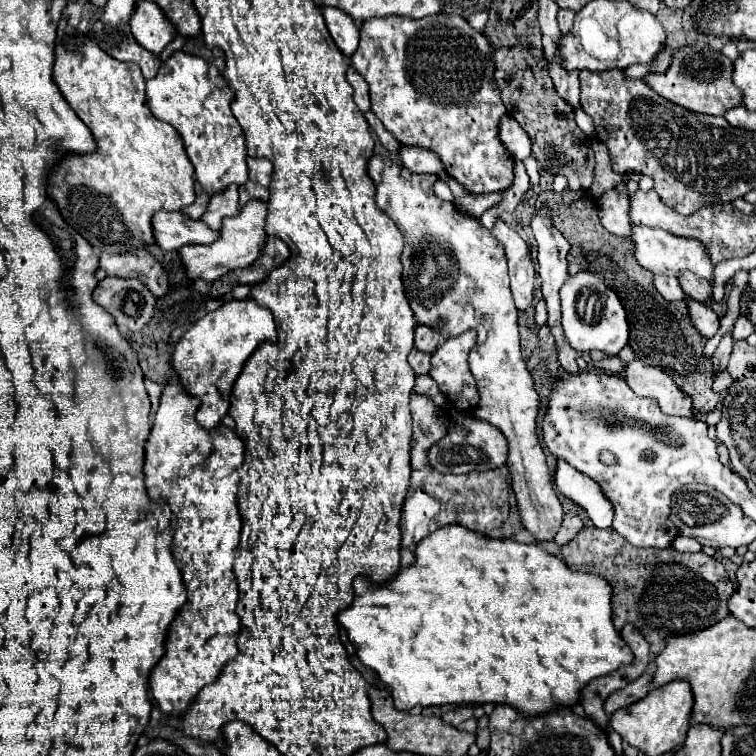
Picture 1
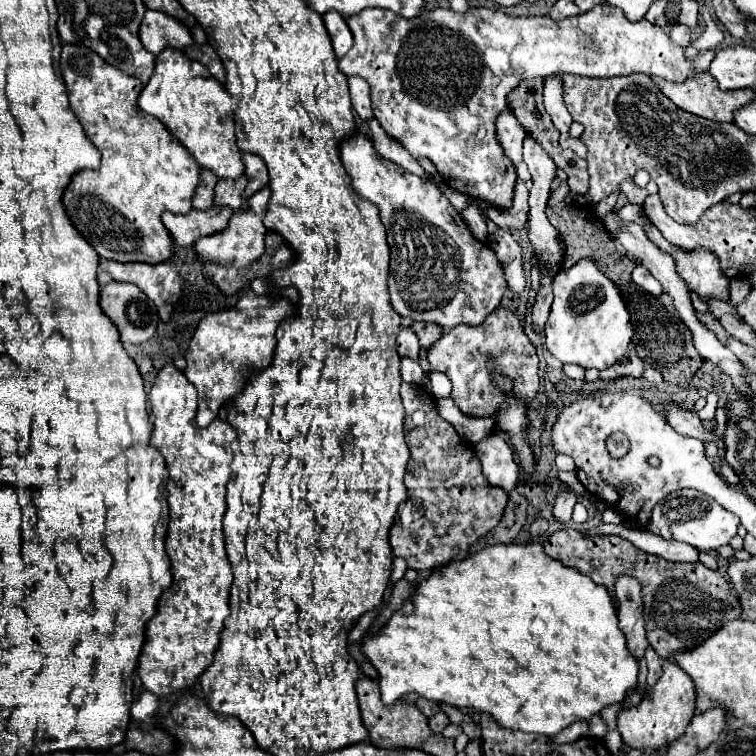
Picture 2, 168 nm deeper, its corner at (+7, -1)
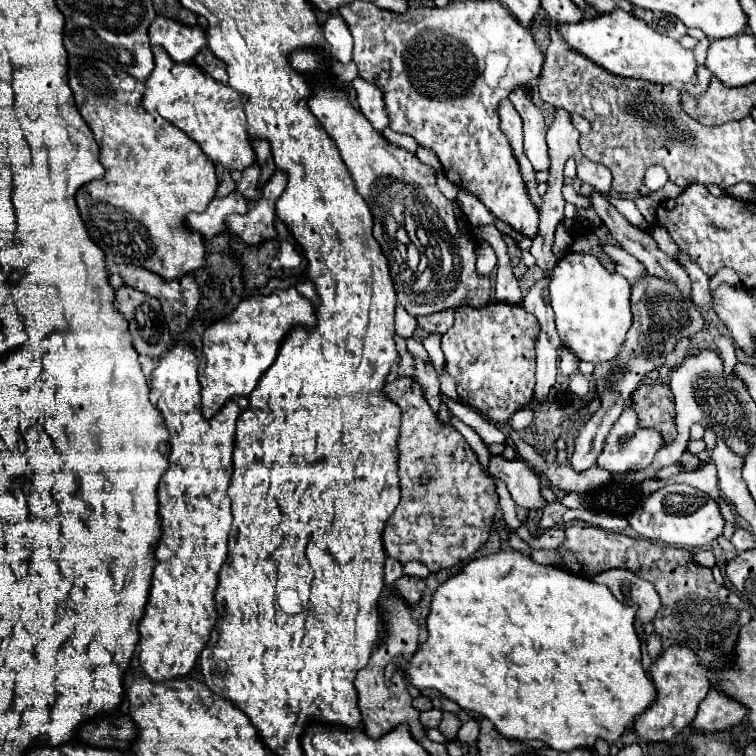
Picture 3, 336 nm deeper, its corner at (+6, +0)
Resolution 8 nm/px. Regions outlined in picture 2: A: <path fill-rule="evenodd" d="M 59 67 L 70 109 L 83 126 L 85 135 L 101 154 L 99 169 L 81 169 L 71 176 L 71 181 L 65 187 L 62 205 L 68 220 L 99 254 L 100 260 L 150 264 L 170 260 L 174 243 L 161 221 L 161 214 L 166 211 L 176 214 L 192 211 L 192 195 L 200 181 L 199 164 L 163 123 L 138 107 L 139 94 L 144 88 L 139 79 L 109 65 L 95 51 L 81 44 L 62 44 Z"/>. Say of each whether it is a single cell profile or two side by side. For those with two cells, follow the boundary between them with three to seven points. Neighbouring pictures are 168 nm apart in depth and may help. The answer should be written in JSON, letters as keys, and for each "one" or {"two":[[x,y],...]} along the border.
{"A":"one"}

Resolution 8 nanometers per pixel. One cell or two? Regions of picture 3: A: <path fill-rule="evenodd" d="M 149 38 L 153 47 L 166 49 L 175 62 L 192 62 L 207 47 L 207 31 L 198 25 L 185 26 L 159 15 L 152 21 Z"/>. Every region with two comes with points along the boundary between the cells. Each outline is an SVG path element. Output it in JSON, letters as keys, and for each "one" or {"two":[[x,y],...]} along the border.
{"A":"one"}

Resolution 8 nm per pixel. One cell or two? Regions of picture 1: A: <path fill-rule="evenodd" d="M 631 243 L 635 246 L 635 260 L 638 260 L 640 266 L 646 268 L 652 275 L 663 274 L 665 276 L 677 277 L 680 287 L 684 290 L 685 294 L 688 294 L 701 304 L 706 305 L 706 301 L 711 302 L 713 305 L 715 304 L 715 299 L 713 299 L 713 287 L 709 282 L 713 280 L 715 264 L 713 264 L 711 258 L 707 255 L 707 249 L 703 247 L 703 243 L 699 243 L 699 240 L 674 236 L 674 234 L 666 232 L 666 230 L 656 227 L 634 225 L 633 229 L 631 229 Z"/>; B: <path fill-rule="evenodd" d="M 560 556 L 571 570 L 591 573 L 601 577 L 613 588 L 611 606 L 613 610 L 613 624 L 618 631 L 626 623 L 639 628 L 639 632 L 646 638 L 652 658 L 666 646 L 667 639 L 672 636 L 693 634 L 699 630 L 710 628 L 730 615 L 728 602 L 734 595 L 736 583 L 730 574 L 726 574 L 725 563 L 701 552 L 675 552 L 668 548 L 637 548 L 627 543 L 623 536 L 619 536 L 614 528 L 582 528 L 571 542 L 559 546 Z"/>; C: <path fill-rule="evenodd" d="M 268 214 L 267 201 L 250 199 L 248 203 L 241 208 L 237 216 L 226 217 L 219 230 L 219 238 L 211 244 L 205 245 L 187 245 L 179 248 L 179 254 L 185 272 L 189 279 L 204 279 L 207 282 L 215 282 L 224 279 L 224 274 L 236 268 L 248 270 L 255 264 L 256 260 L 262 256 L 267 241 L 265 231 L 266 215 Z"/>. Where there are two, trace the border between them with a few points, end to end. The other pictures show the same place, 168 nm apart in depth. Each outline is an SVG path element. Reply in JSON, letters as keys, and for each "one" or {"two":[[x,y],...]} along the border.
{"A":{"two":[[678,277],[684,270],[688,270],[704,277],[708,281]]},"B":"one","C":"one"}

